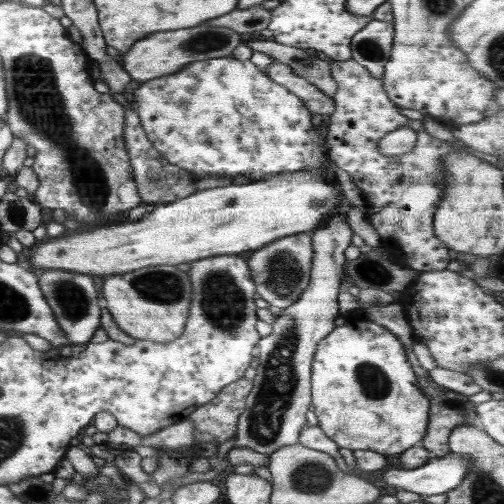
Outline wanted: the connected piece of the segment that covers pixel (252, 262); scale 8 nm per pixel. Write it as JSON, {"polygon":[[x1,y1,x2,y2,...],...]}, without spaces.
{"polygon":[[310,233,284,236,252,251,247,260,256,292,269,303,268,310,276,317,284,308,292,306,306,290,311,278,314,249]]}

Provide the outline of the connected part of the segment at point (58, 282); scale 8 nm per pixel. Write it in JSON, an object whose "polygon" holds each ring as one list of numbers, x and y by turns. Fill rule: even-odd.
{"polygon":[[41,270,37,276,42,296,52,310,54,320,64,332,64,336,73,344,90,341,94,332,100,328,102,312,98,304,98,289,92,280,94,277,66,270]]}

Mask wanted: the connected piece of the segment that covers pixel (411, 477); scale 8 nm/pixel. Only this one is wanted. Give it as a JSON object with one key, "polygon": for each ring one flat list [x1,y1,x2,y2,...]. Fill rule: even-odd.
{"polygon":[[448,453,432,457,415,469,389,469,382,472,382,481,396,490,409,490,421,496,447,493,464,480,470,466,470,455]]}

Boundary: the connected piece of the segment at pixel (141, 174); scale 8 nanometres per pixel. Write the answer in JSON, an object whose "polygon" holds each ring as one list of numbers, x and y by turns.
{"polygon":[[133,104,130,108,125,108,126,123,123,129,123,146,128,154,129,164,132,168,134,180,136,180,137,192,139,193,141,203,151,205,153,207,159,204,168,204,181,200,195,194,196,181,198,180,192,173,169,164,160,154,153,148,147,134,144,133,143,127]]}

